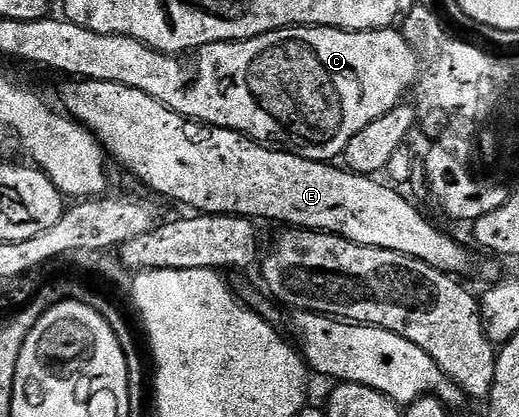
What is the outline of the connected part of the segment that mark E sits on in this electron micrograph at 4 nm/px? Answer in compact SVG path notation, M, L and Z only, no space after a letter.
M77 79L76 81L69 81L65 88L61 91L61 99L65 102L64 110L68 112L72 118L76 119L78 123L81 124L82 127L85 127L95 136L98 141L101 142L101 146L105 148L106 152L110 156L113 155L117 159L122 159L125 162L126 167L129 169L130 173L134 175L137 179L142 179L143 182L146 183L147 186L150 187L151 190L154 191L157 195L162 195L165 199L174 199L177 203L182 203L183 206L189 207L185 208L188 209L190 212L193 213L200 213L202 215L241 215L244 219L252 219L254 221L262 221L261 219L270 219L273 223L285 223L281 225L288 225L290 228L293 229L304 229L306 231L325 231L328 235L342 235L343 238L351 240L352 243L358 243L359 245L363 245L364 247L378 247L379 249L391 249L395 253L399 253L400 255L410 255L411 257L415 257L419 261L423 261L427 265L431 265L435 269L439 269L444 273L444 275L451 275L454 277L465 277L461 275L465 275L468 273L469 270L473 267L473 259L469 256L469 251L467 248L464 247L463 244L460 243L457 239L452 239L451 236L448 235L445 231L440 231L439 228L436 227L435 224L432 223L431 220L428 219L427 216L424 215L423 212L420 211L419 208L416 207L415 204L412 203L409 199L404 199L403 196L400 195L398 188L396 186L390 185L388 182L380 183L382 180L377 177L370 177L367 175L356 175L354 171L346 169L344 166L334 165L332 162L327 163L320 163L319 161L315 161L314 159L304 159L302 155L295 155L292 151L288 149L274 149L272 146L258 143L257 140L249 138L248 135L241 135L238 131L232 131L231 129L227 129L226 127L213 127L210 123L198 123L196 119L186 119L185 116L180 115L179 113L175 113L171 110L167 105L163 105L158 101L155 97L151 97L151 93L143 93L143 89L131 89L131 85L123 85L119 81L95 81L94 79Z

